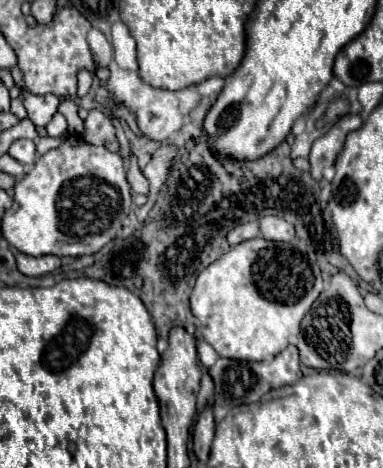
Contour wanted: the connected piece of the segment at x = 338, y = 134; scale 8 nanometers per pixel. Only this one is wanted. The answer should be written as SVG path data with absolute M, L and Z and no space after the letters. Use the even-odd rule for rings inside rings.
M342 116L332 128L330 132L326 132L322 138L318 138L314 144L312 144L312 152L310 152L310 174L314 180L320 180L322 178L322 170L326 166L334 166L338 154L342 152L344 148L344 140L348 136L348 132L356 130L362 126L362 118L360 116Z

